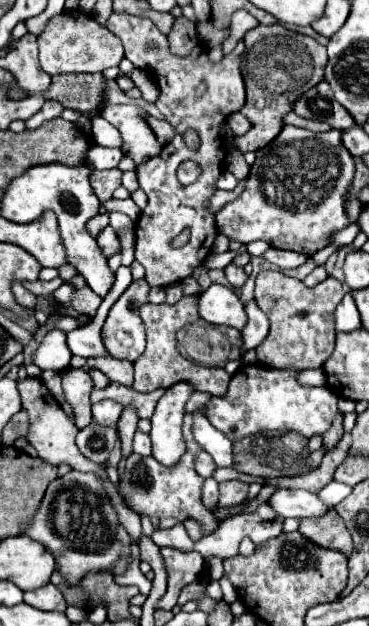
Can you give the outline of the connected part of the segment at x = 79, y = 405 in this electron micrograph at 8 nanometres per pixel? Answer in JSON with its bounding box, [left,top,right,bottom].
[60,367,93,429]

